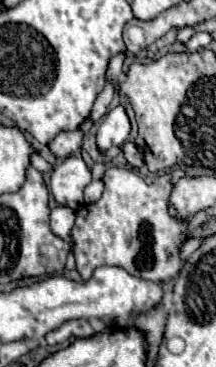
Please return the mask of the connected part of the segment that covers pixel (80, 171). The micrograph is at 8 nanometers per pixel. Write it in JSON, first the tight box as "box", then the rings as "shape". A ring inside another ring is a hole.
{"box":[49,157,91,211],"shape":[[[69,157],[55,165],[49,189],[59,205],[77,211],[83,205],[83,189],[91,181],[91,171],[81,157]]]}

